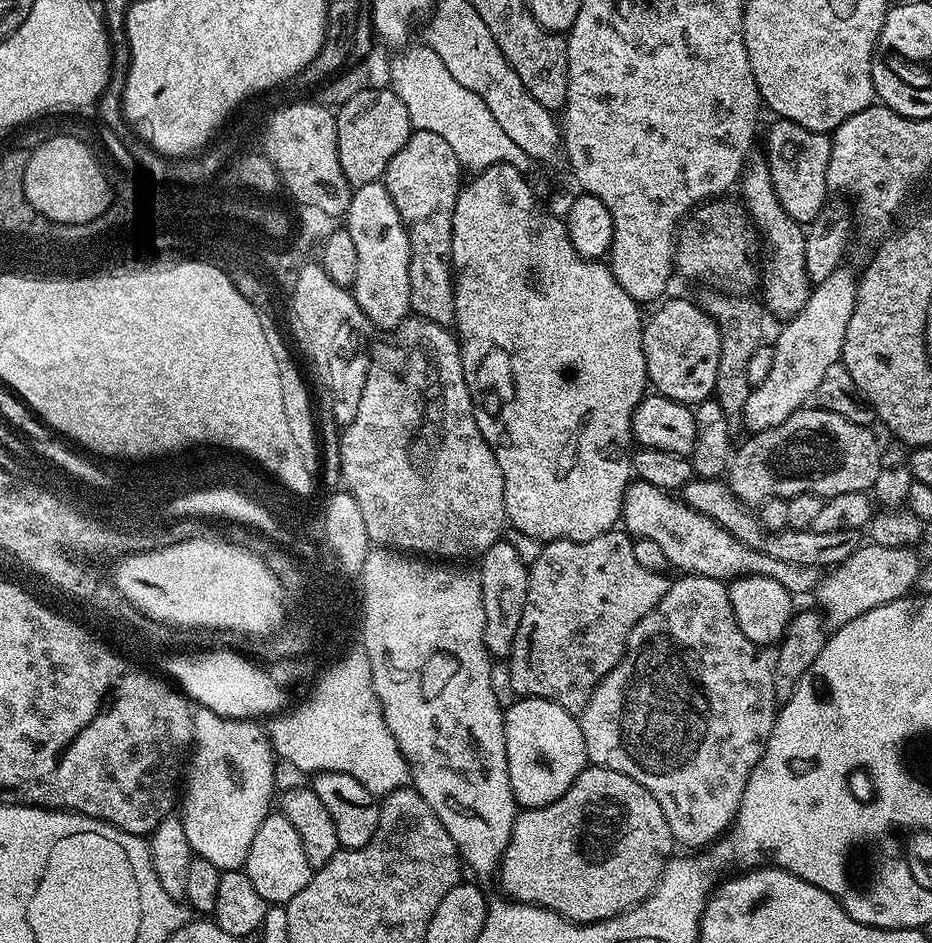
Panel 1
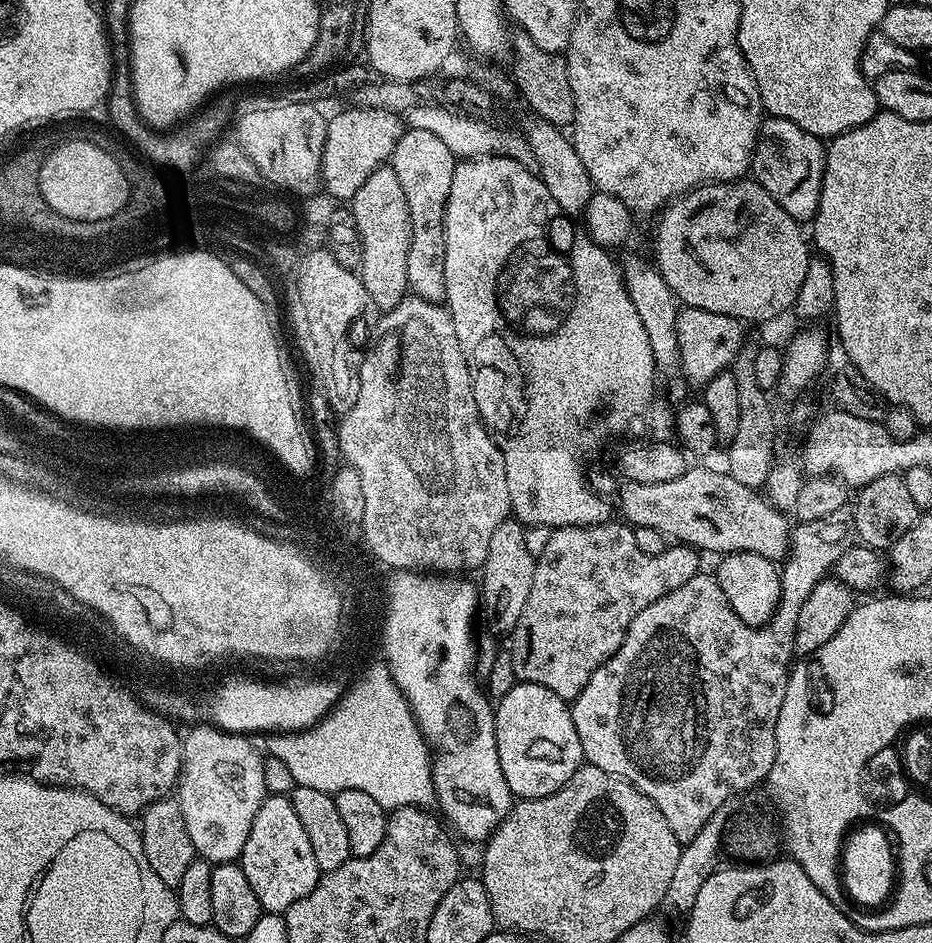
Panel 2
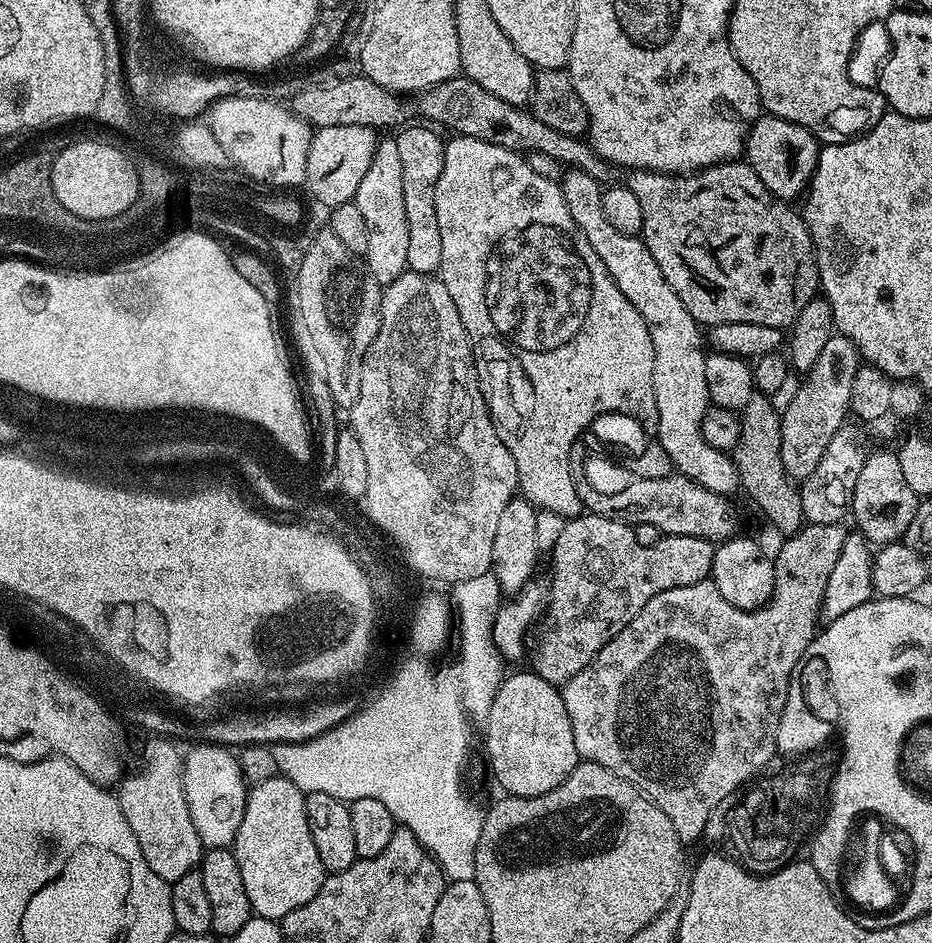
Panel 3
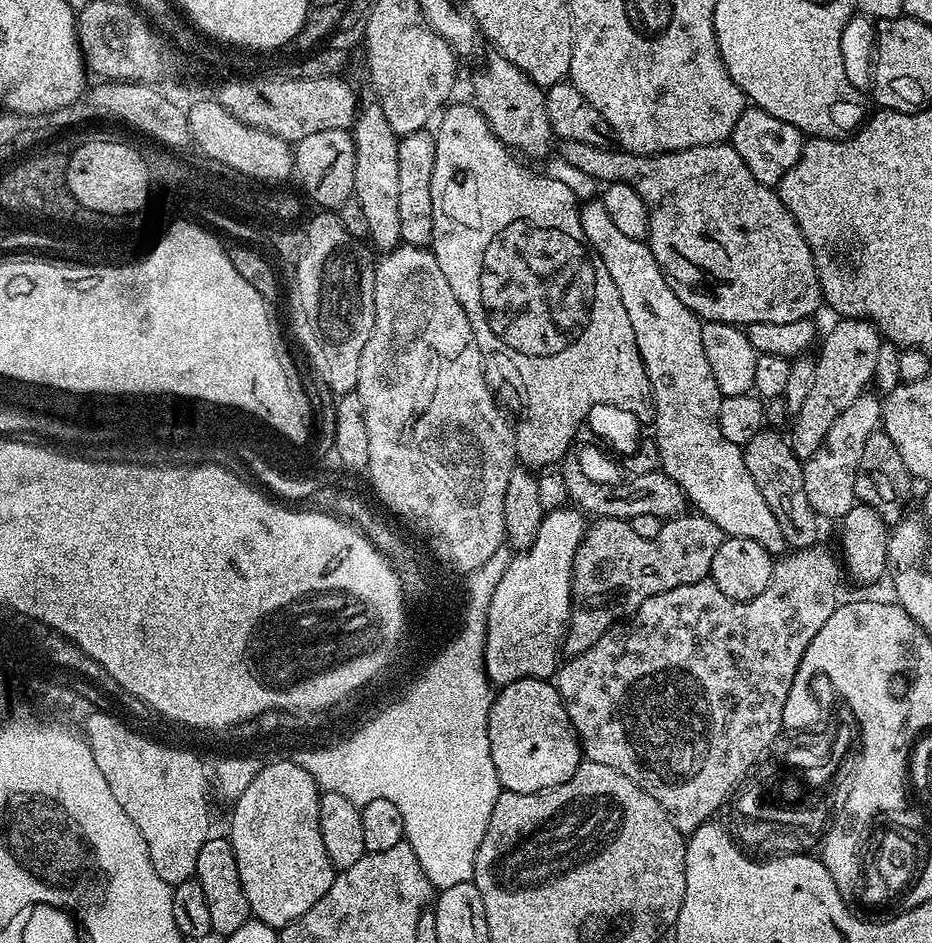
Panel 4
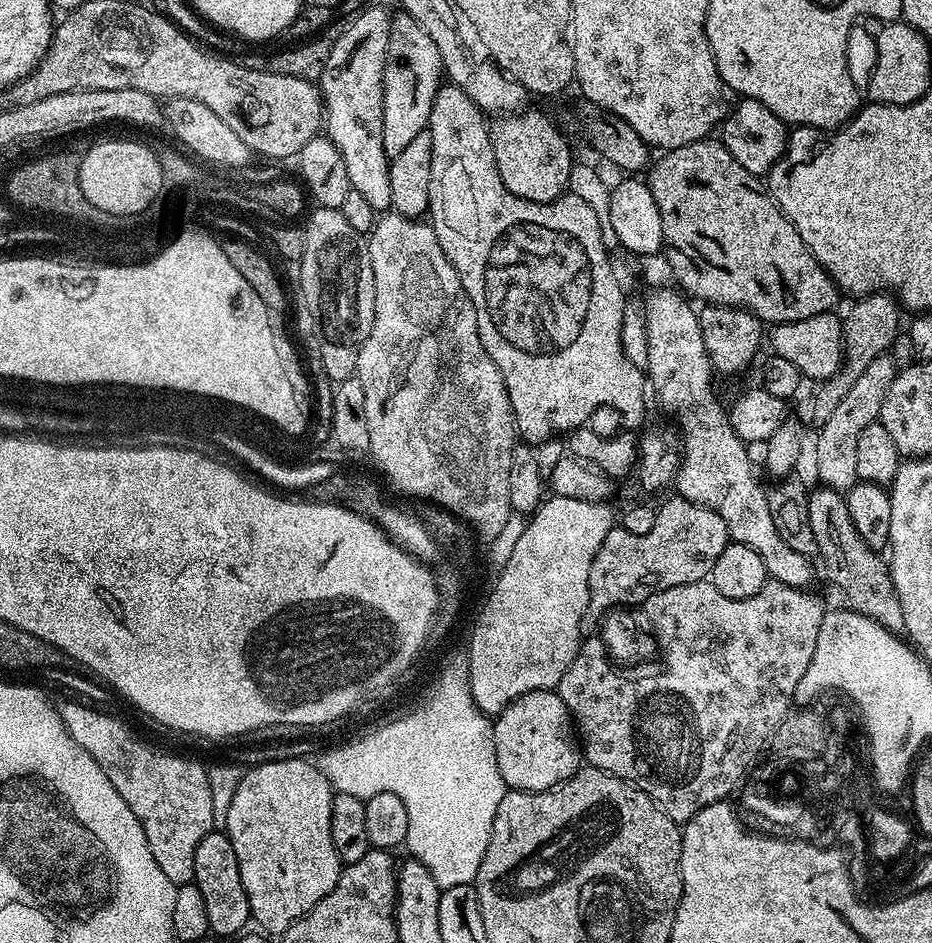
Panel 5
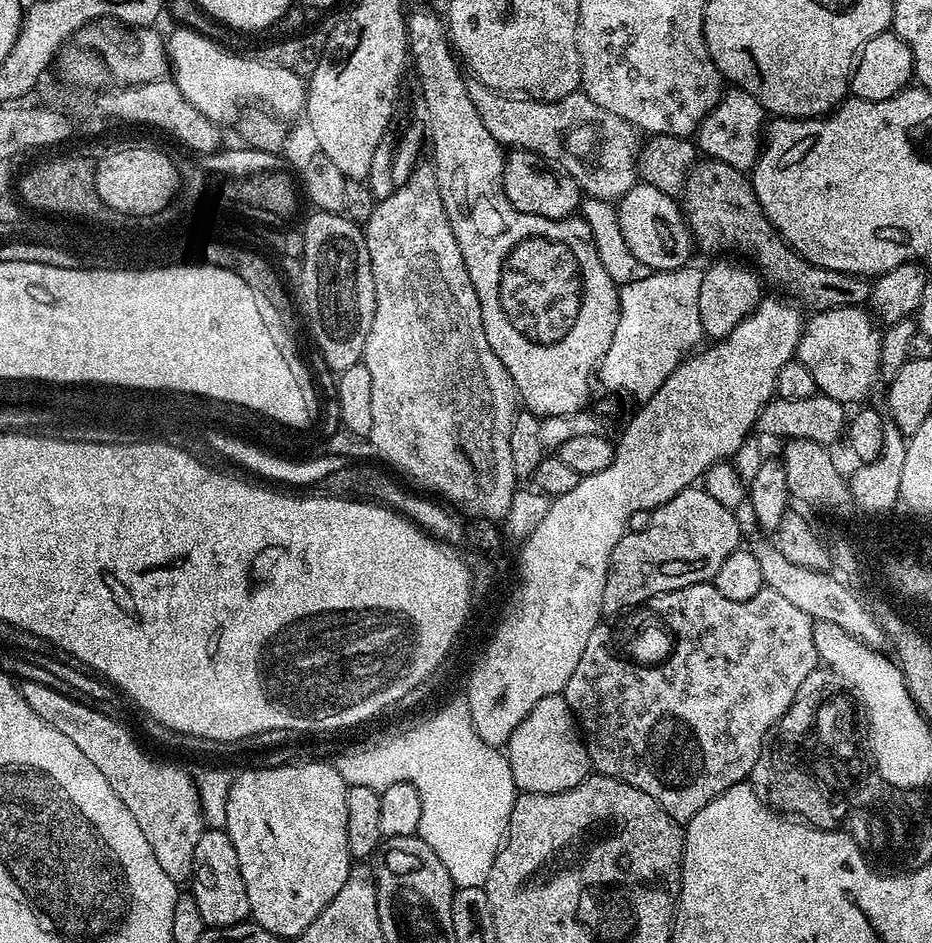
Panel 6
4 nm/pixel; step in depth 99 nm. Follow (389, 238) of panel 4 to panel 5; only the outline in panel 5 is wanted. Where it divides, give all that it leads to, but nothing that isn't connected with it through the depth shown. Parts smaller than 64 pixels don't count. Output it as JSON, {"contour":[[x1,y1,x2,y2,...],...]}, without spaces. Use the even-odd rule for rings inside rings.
{"contour":[[368,6,348,22,348,29,332,40,326,70,322,70,318,81,324,98,326,135,342,154,351,188,358,190,377,214,383,214,392,208,390,157,382,150,382,90,390,42,390,12]]}

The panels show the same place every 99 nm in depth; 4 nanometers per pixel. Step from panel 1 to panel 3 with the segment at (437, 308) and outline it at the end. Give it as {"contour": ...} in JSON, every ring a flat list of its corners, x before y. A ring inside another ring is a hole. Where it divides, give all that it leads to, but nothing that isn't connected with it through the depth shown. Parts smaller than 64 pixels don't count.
{"contour":[[416,122,401,127,394,136,402,161,402,199,406,205,406,231,410,234,406,249,409,272,436,274,442,262,442,233,438,231,438,213,434,211,434,190,438,186,438,174,442,174,445,146,439,134,435,127]]}

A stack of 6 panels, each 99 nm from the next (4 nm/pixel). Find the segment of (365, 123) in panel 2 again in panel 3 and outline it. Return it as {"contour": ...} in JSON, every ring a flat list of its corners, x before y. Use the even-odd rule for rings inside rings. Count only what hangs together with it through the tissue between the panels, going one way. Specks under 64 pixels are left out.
{"contour":[[326,126,315,129,306,154,303,182,303,187,308,188,309,194,312,195,311,199,324,204,328,210,340,203,355,201,356,191,362,183,362,174,366,174,368,164,372,161,377,136,377,129,366,126]]}

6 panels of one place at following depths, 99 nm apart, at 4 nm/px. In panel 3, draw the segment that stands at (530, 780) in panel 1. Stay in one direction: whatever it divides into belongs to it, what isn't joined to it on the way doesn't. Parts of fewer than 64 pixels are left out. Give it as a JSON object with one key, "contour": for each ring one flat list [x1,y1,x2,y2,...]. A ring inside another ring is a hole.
{"contour":[[535,670,516,672,505,675,500,684,498,694,494,694,494,702,486,714,488,725,484,728,484,748,488,751,488,764,492,767,492,776,504,787,509,796,537,796,554,790,564,781,578,763,574,746,574,730,570,726,570,714,566,714,566,706,561,689,557,685,546,682]]}

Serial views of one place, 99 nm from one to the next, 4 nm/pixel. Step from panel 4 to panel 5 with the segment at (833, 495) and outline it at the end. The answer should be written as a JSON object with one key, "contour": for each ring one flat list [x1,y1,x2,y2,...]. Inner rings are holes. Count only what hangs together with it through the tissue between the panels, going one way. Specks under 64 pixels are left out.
{"contour":[[885,354,874,358,862,374,858,374,858,382,846,390,846,398,834,406,830,415,823,417,820,433,816,436,816,472,820,475,819,483,825,488,835,488,844,494,858,483,858,438,862,438,862,430,866,426,877,423,882,410,882,402,886,398,886,390,890,390,890,382,896,377,898,364]]}

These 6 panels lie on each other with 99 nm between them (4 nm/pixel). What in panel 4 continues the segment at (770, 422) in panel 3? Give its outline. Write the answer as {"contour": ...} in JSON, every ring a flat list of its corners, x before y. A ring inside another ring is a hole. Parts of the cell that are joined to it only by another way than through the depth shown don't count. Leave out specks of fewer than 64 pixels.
{"contour":[[765,430,754,434,748,444,743,445,746,458,746,470,750,470,750,478,754,478,754,486,758,486,762,498,766,498,766,506,778,518,778,526,782,526,782,538,789,549,808,548,817,543,820,532,816,511,810,506,810,498,806,498,806,482,804,466,792,453,791,443,784,440,776,432]]}

